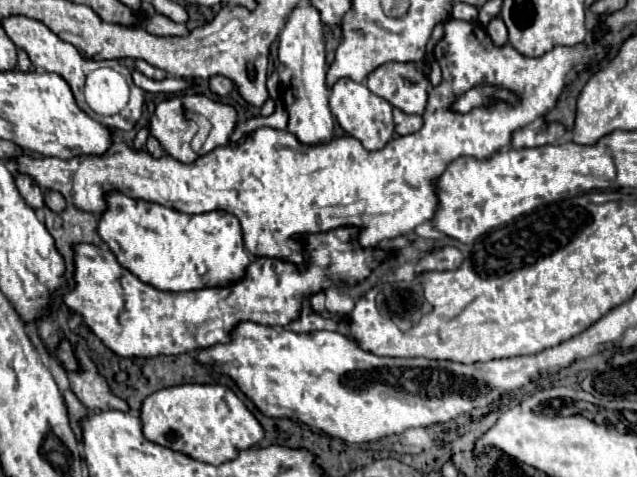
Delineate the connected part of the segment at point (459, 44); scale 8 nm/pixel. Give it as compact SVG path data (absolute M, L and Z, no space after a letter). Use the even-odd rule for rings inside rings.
M450 18L444 24L444 38L436 44L434 56L442 66L442 82L432 88L428 106L424 112L424 126L422 130L398 136L390 140L382 150L366 150L356 138L334 138L330 144L320 146L306 146L300 144L290 132L286 130L274 130L274 128L258 128L254 132L254 140L248 140L242 146L220 146L212 152L200 156L192 164L182 164L174 160L172 156L152 158L146 150L132 150L124 142L114 142L102 156L76 156L70 160L60 158L32 158L32 156L20 156L18 172L24 172L34 178L34 182L40 188L56 190L60 192L68 204L74 204L76 208L84 212L92 212L100 216L106 212L106 196L112 190L118 190L130 198L140 198L146 202L158 202L162 206L186 212L186 214L202 214L202 212L214 212L224 210L234 214L240 220L242 234L244 234L244 246L252 256L268 256L276 260L286 260L290 264L302 266L306 262L304 242L298 236L304 234L320 234L330 232L342 226L358 228L356 242L360 248L374 248L382 240L396 238L402 234L412 232L418 224L430 220L434 216L434 210L438 206L436 192L434 192L434 180L444 172L444 168L460 158L460 156L474 156L474 158L488 158L502 146L510 144L512 132L526 126L528 122L544 116L550 108L554 108L560 90L564 88L566 74L580 62L598 62L606 54L606 48L602 46L602 40L592 44L578 44L572 48L556 46L550 52L546 52L540 58L526 58L520 52L516 52L510 44L498 48L492 44L486 28L480 22L462 22L456 18ZM478 84L496 84L504 86L520 96L520 102L516 106L496 102L486 108L474 108L468 114L452 112L450 106L456 100L458 94L470 90Z

